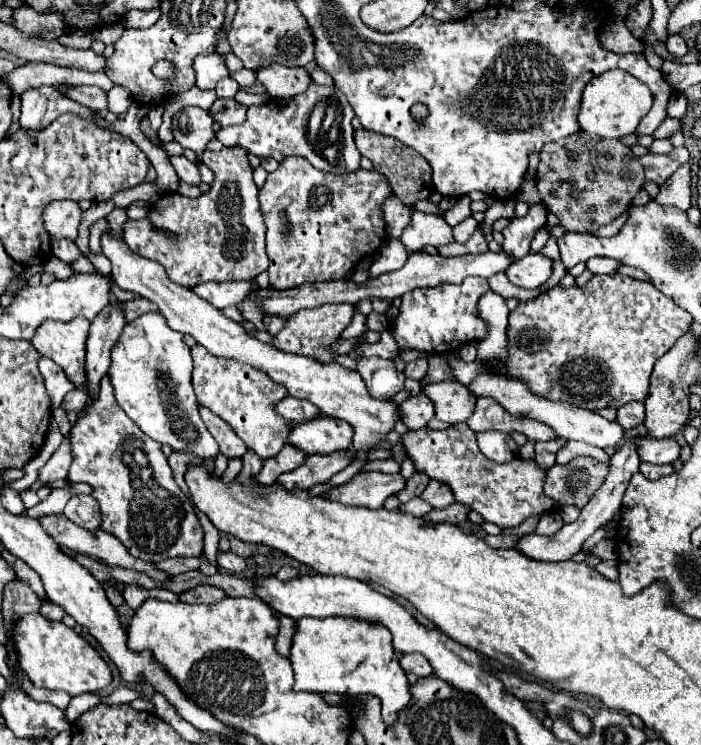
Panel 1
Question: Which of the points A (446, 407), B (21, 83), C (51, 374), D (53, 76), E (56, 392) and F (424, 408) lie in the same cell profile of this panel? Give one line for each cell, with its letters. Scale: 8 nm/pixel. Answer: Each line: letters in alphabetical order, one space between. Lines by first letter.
A
B D
C E
F

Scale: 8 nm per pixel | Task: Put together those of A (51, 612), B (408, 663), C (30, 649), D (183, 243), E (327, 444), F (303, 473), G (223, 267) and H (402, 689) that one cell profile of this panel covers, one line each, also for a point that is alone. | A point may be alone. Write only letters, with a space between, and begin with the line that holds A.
A
B
C
D G
E
F
H

